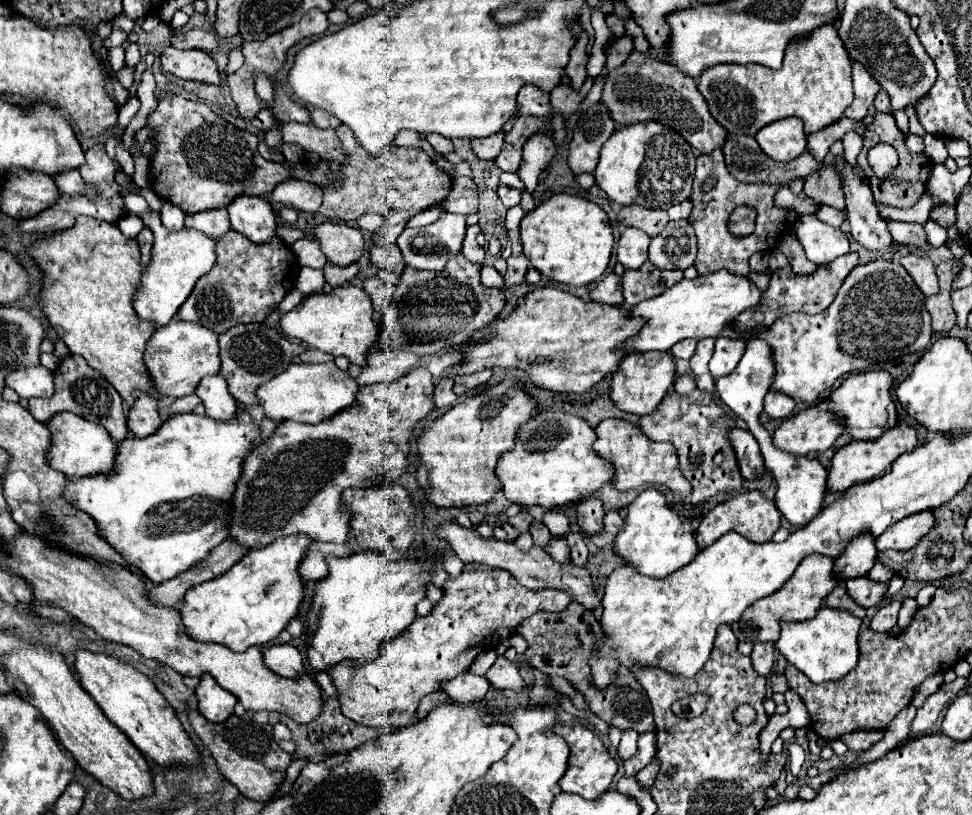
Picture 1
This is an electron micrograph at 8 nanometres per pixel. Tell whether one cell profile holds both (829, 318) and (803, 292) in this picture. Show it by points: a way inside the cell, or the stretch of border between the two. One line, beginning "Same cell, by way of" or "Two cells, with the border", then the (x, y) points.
Two cells, with the border (755, 331), (770, 327), (778, 317), (788, 313), (802, 312), (809, 313), (810, 315), (821, 313), (832, 304), (846, 277), (859, 264)

